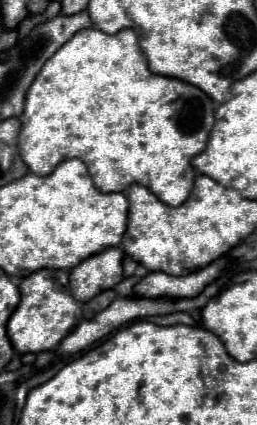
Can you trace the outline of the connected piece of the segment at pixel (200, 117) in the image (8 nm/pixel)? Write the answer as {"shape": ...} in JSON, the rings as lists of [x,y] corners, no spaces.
{"shape":[[[90,27],[78,31],[46,61],[26,93],[26,107],[20,119],[20,157],[34,175],[50,175],[58,163],[76,157],[86,163],[94,185],[102,193],[124,191],[128,185],[140,183],[162,199],[162,203],[178,207],[192,191],[196,171],[190,161],[206,147],[214,125],[214,105],[202,89],[172,77],[150,73],[148,61],[132,29],[106,35]]]}

